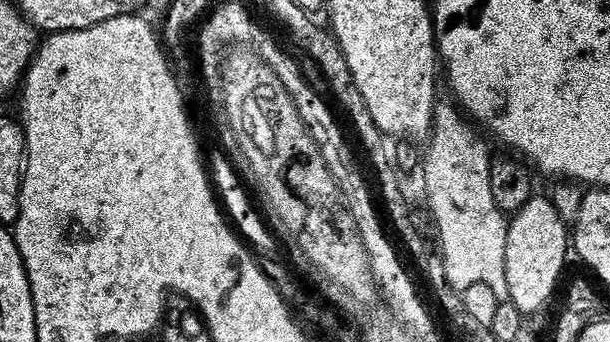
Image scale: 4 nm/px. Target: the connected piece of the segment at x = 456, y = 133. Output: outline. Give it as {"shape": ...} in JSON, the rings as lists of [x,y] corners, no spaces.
{"shape":[[[436,104],[431,119],[431,135],[421,157],[423,185],[427,188],[427,201],[435,221],[443,225],[443,248],[447,266],[447,282],[456,287],[473,283],[487,283],[496,293],[498,302],[508,300],[509,283],[505,283],[505,239],[508,218],[493,203],[493,191],[489,188],[492,158],[478,137],[476,126],[454,104]]]}

